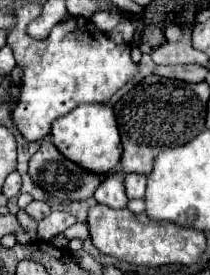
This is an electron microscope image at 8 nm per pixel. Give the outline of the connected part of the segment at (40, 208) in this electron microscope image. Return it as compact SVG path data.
M33 201L33 203L29 203L29 205L25 207L25 211L27 211L27 215L33 217L35 221L41 221L43 217L47 217L47 215L51 213L49 205L43 203L43 201Z

